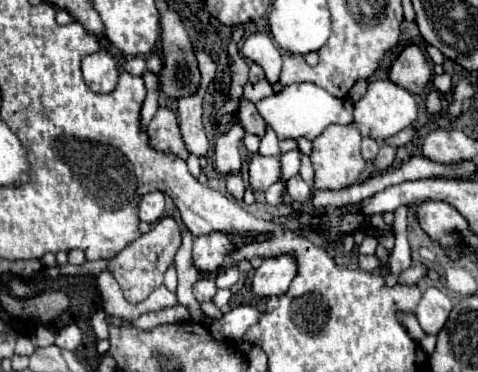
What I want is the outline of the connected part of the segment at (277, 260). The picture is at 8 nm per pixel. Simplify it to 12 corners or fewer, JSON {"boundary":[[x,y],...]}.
{"boundary":[[294,255],[268,257],[254,273],[252,291],[282,295],[296,275]]}

